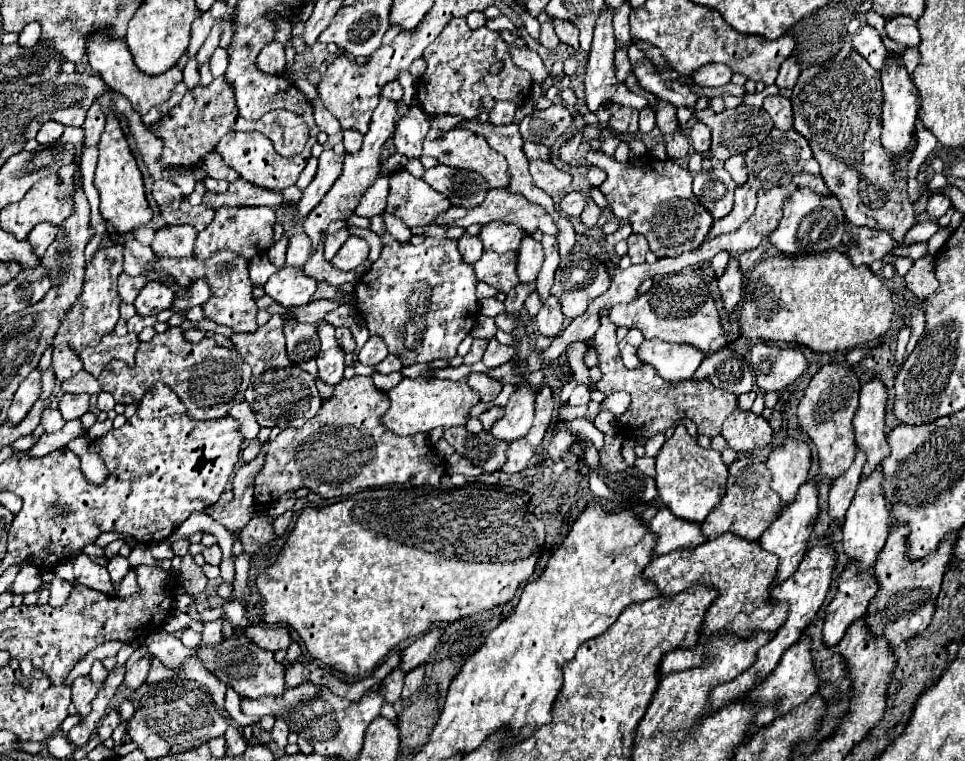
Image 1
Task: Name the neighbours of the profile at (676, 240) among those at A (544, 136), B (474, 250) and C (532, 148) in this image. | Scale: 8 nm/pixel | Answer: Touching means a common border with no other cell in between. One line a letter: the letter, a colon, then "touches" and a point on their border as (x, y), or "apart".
A: apart
B: apart
C: apart

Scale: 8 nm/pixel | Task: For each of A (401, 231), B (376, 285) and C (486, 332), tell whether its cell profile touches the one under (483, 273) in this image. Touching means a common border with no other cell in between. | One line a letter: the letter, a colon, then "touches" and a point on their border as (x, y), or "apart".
A: apart
B: touches (475, 273)
C: apart

